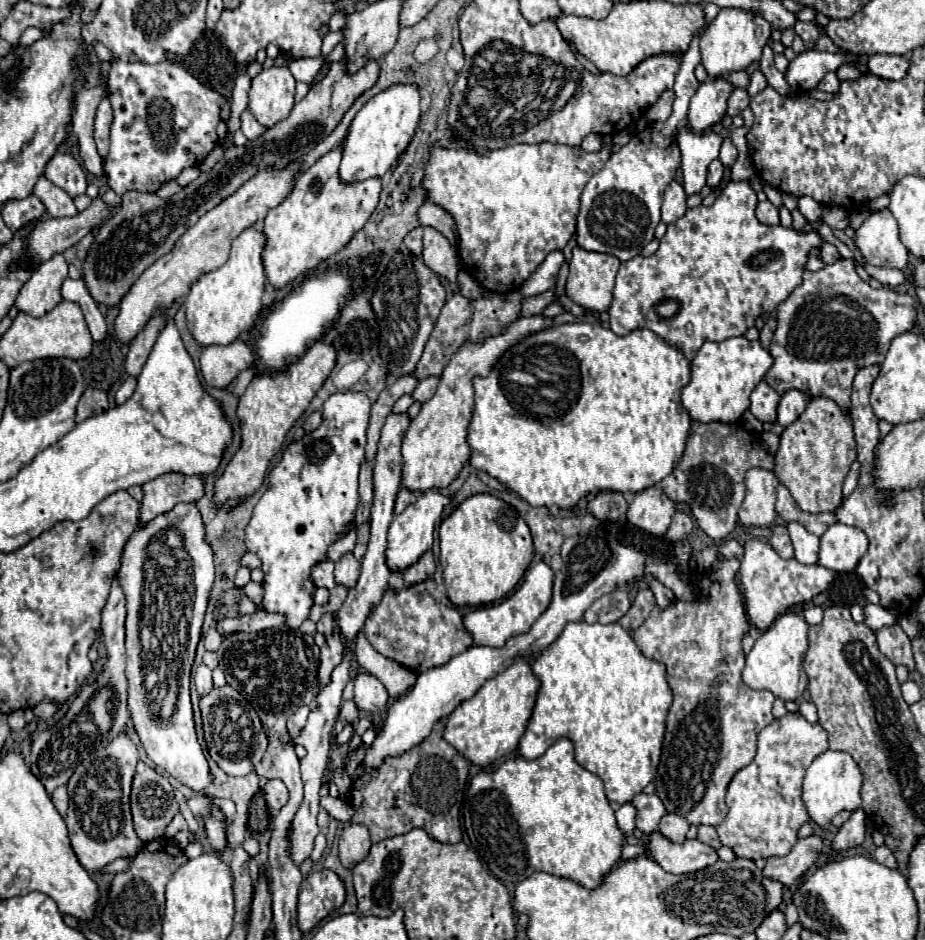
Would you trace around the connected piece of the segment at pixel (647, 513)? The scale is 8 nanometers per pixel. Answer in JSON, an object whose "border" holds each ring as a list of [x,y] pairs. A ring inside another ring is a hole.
{"border":[[[648,487],[646,491],[634,495],[634,501],[628,505],[626,519],[636,529],[642,529],[654,537],[662,537],[674,511],[674,501],[670,501],[658,487]]]}

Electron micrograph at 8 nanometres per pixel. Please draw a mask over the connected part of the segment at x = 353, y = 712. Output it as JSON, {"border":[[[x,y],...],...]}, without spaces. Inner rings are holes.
{"border":[[[342,701],[342,705],[340,705],[340,715],[338,715],[338,719],[336,719],[334,731],[340,733],[346,723],[352,723],[352,725],[358,723],[358,707],[354,705],[354,701]]]}

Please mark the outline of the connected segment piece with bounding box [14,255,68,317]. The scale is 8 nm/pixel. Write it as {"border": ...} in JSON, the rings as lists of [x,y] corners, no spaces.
{"border":[[[54,255],[50,261],[42,263],[24,283],[14,303],[18,311],[24,311],[32,317],[40,317],[52,311],[62,301],[60,285],[68,277],[68,273],[64,273],[64,265],[68,263],[62,255]]]}

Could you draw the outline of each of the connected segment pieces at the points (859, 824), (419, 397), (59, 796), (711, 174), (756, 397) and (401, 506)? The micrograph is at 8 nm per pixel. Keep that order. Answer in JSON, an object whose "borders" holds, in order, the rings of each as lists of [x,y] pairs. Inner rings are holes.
{"borders":[[[[856,809],[852,811],[850,819],[840,827],[840,831],[834,837],[832,847],[834,849],[850,849],[856,847],[864,841],[864,831],[866,831],[866,813],[864,809]]],[[[428,377],[428,379],[422,379],[422,381],[416,385],[414,393],[412,393],[414,401],[418,401],[418,403],[428,401],[428,399],[436,393],[436,387],[438,387],[438,377]]],[[[56,787],[56,791],[52,793],[52,803],[54,807],[58,809],[58,813],[64,817],[66,815],[66,809],[68,809],[68,793],[66,793],[66,787]]],[[[714,159],[708,167],[708,177],[706,177],[708,187],[716,187],[722,181],[722,173],[724,173],[724,165],[720,163],[720,159]]],[[[760,381],[756,385],[756,389],[750,395],[750,401],[752,401],[750,411],[756,419],[770,421],[770,423],[776,421],[776,407],[778,407],[780,395],[766,381]]],[[[400,489],[398,491],[398,495],[396,495],[396,507],[394,507],[394,513],[396,515],[400,515],[412,501],[416,501],[416,495],[412,493],[412,491],[408,491],[408,489]]]]}

